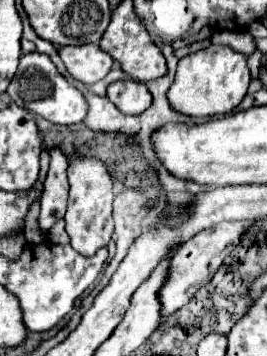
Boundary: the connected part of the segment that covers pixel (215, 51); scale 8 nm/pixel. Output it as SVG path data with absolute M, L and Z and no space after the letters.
M210 45L178 61L176 79L168 89L168 101L174 111L188 117L224 115L240 105L248 91L248 83L250 69L246 63L246 55L230 49L228 45Z

